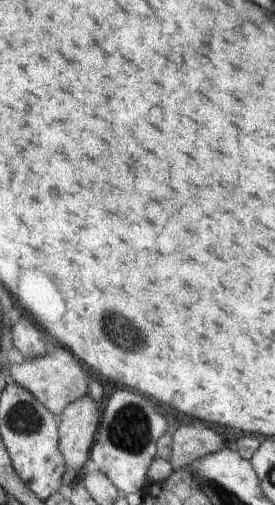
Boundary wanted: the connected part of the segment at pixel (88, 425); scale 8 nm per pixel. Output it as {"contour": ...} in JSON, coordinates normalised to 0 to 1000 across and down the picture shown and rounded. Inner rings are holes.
{"contour":[[[324,782],[236,806],[211,828],[215,891],[244,929],[284,935],[324,909],[367,820]]]}

